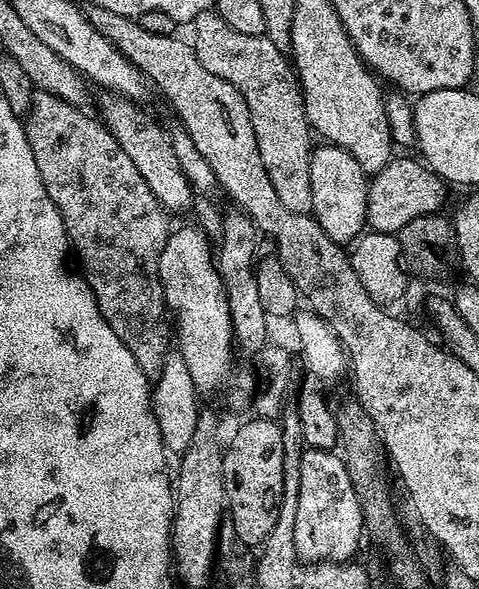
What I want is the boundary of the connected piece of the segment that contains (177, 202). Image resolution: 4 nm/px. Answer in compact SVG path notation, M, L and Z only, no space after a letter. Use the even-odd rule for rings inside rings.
M123 99L115 100L109 104L101 114L102 120L109 133L120 143L123 151L131 158L131 163L139 170L139 175L147 182L152 194L159 199L167 211L175 213L181 209L188 210L192 206L192 185L186 179L179 159L171 147L166 128L162 127L141 109L139 105Z

